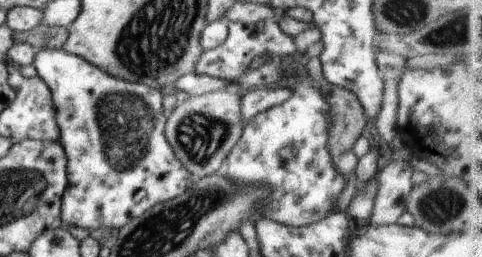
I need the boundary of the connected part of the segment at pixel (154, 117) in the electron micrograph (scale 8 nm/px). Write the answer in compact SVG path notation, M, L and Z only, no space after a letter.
M62 48L60 49L37 49L33 59L33 66L38 71L38 77L47 84L51 91L51 98L54 102L55 116L59 124L59 142L64 148L67 157L67 178L68 187L65 189L61 199L60 219L62 226L69 228L70 226L82 227L90 232L98 228L122 229L128 222L142 216L148 210L151 210L158 204L172 201L174 198L184 195L186 190L193 186L195 177L179 162L173 152L172 146L168 143L165 136L164 110L162 105L163 94L158 89L151 88L143 83L127 82L107 74L104 70L98 69L96 66L84 61L80 56L68 53Z

